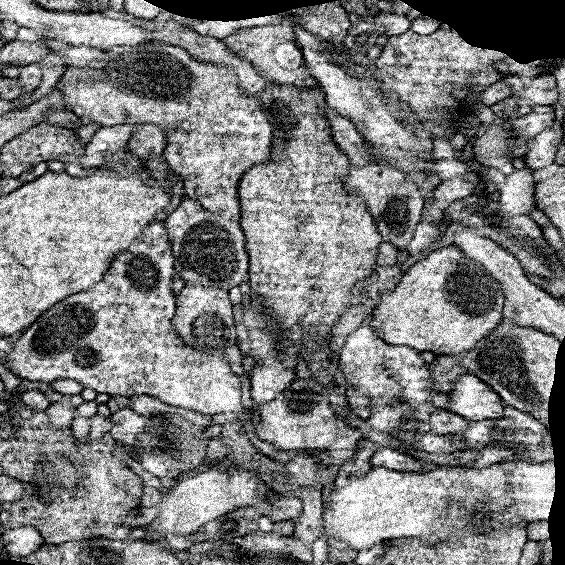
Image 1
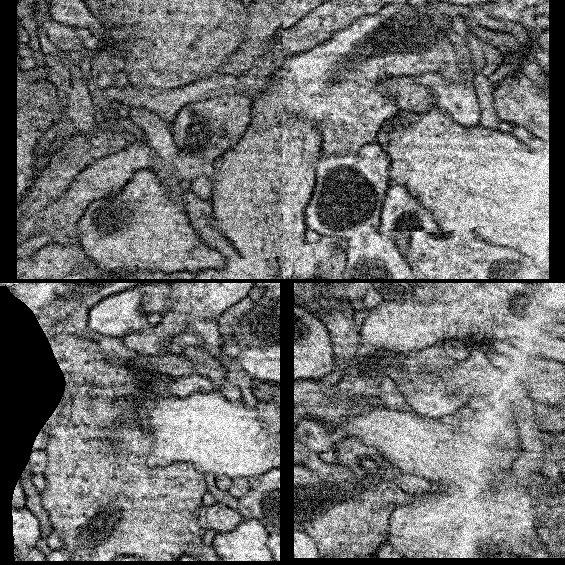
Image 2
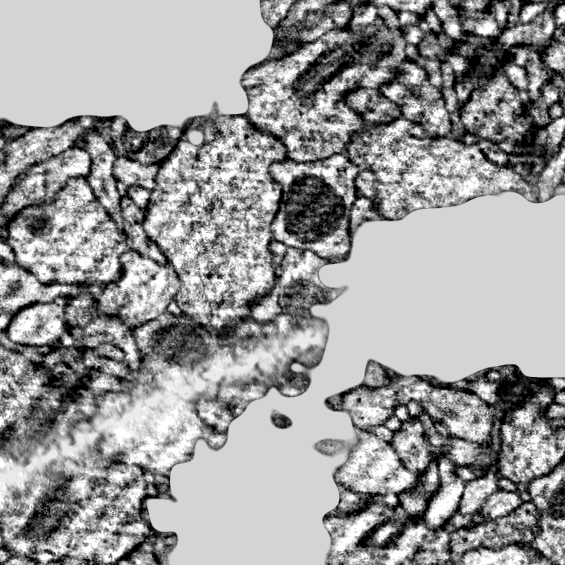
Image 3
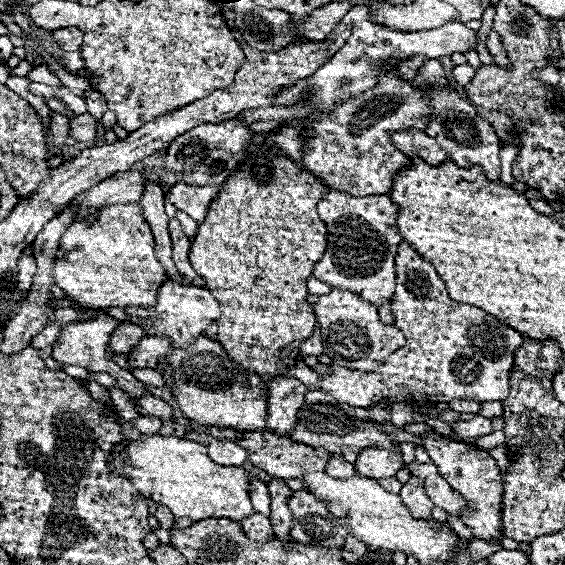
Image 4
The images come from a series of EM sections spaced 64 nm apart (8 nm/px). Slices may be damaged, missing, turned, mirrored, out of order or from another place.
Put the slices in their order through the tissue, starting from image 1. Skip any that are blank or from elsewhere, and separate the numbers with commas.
1, 2, 3, 4

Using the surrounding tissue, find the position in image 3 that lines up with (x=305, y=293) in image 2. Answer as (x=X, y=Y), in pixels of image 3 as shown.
(x=211, y=311)

